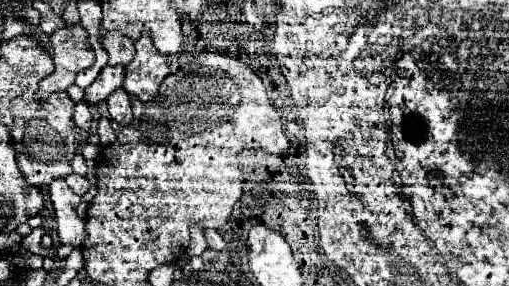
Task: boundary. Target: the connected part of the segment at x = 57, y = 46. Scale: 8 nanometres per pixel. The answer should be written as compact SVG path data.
M80 24L64 26L50 36L54 72L40 82L36 98L48 98L52 92L62 92L74 84L76 74L94 64L94 50L88 42L88 32Z

